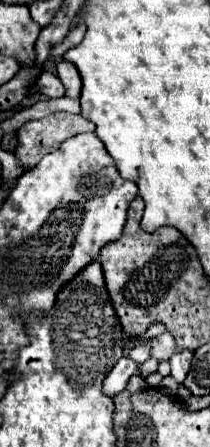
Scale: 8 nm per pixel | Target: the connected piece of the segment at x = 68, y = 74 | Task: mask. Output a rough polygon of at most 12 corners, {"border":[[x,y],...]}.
{"border":[[71,62],[57,64],[57,76],[69,98],[79,98],[81,76]]}

